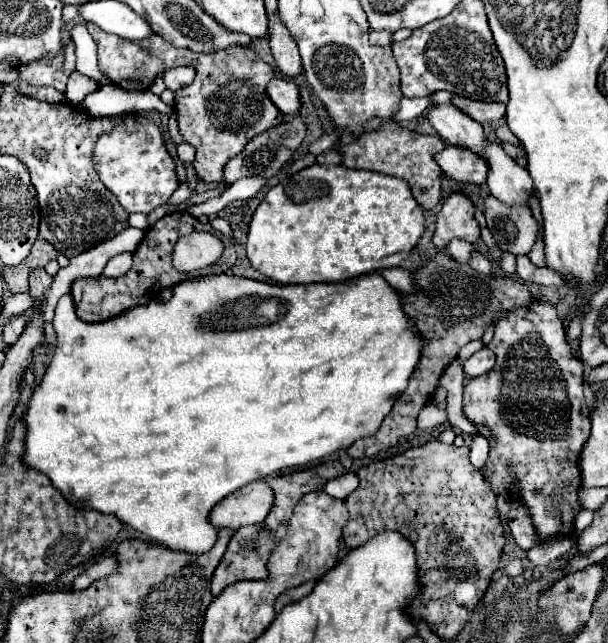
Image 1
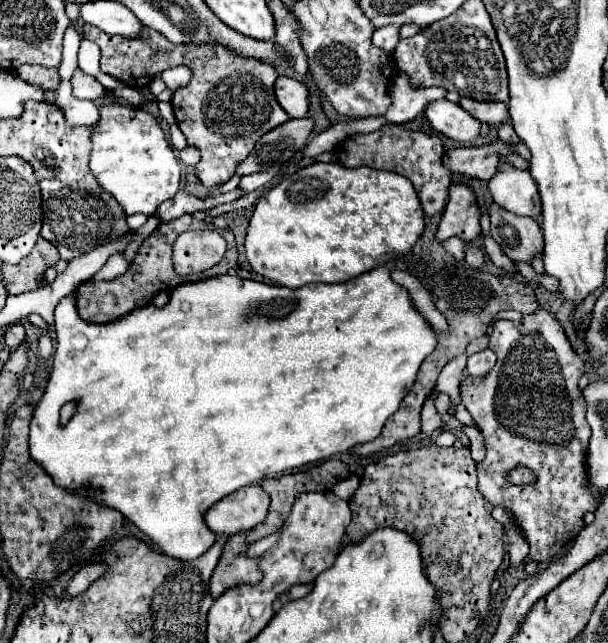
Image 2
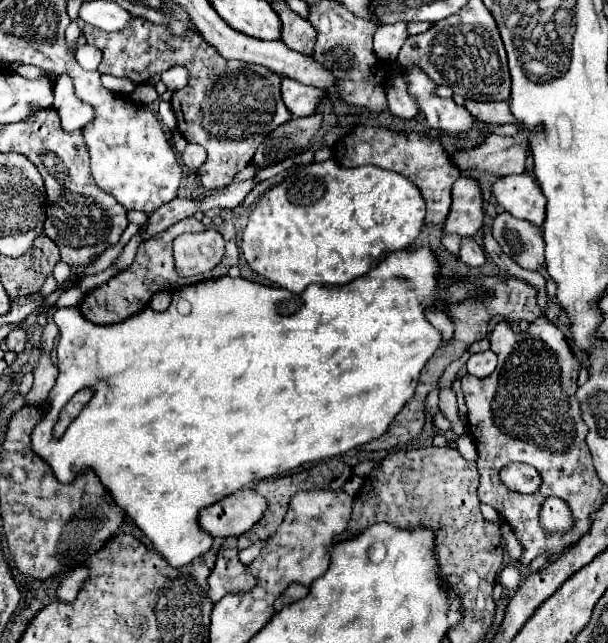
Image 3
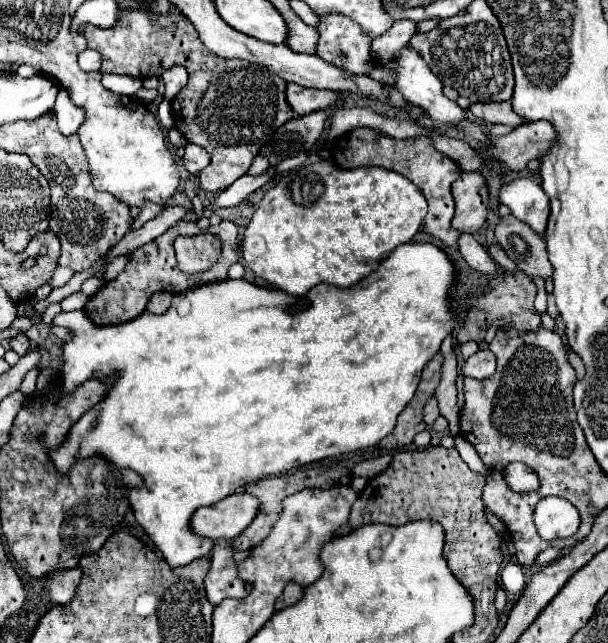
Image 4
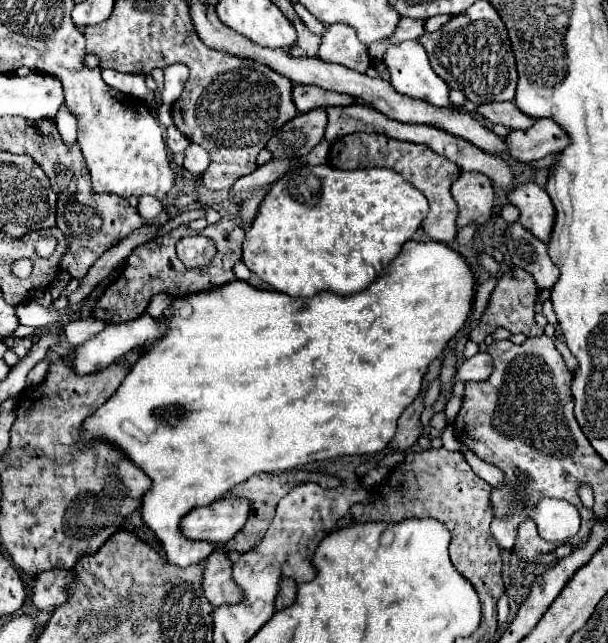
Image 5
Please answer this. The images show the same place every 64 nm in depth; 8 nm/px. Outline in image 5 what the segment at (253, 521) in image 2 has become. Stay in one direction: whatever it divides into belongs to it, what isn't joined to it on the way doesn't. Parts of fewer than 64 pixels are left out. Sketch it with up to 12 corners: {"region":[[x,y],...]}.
{"region":[[226,496],[182,518],[184,536],[228,542],[250,516],[250,500]]}

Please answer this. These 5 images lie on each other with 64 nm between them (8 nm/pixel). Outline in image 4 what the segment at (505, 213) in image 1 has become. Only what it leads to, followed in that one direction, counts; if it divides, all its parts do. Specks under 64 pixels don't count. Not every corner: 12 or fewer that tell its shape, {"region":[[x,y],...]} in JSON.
{"region":[[514,216],[496,224],[498,244],[524,274],[552,276],[546,242]]}

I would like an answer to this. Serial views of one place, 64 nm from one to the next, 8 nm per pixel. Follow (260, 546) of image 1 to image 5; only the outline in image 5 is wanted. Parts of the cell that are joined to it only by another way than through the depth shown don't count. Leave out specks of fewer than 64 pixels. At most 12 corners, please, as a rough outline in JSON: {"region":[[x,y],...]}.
{"region":[[216,546],[202,588],[214,608],[244,600],[228,552]]}

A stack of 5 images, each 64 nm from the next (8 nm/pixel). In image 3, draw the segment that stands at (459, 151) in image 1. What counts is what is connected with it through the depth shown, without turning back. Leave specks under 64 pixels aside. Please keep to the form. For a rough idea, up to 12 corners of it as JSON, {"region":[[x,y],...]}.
{"region":[[490,134],[482,146],[460,150],[460,170],[522,174],[528,136]]}

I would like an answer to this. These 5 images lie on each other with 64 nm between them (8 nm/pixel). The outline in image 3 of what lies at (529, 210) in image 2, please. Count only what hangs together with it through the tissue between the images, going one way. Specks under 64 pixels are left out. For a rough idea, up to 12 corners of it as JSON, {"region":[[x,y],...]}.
{"region":[[530,174],[502,176],[496,202],[516,218],[544,224],[546,198]]}

